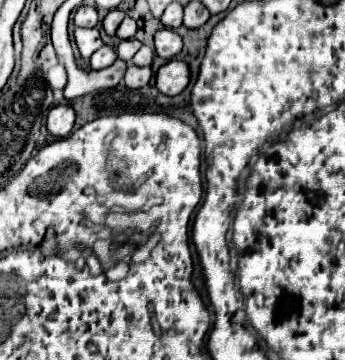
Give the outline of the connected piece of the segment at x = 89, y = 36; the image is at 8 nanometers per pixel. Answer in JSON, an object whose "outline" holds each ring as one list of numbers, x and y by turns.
{"outline":[[76,27,74,29,74,41,78,45,78,51,82,55,82,59,90,59,94,51,98,51,104,43,100,39,100,31,96,27,92,29,82,29,82,27]]}

